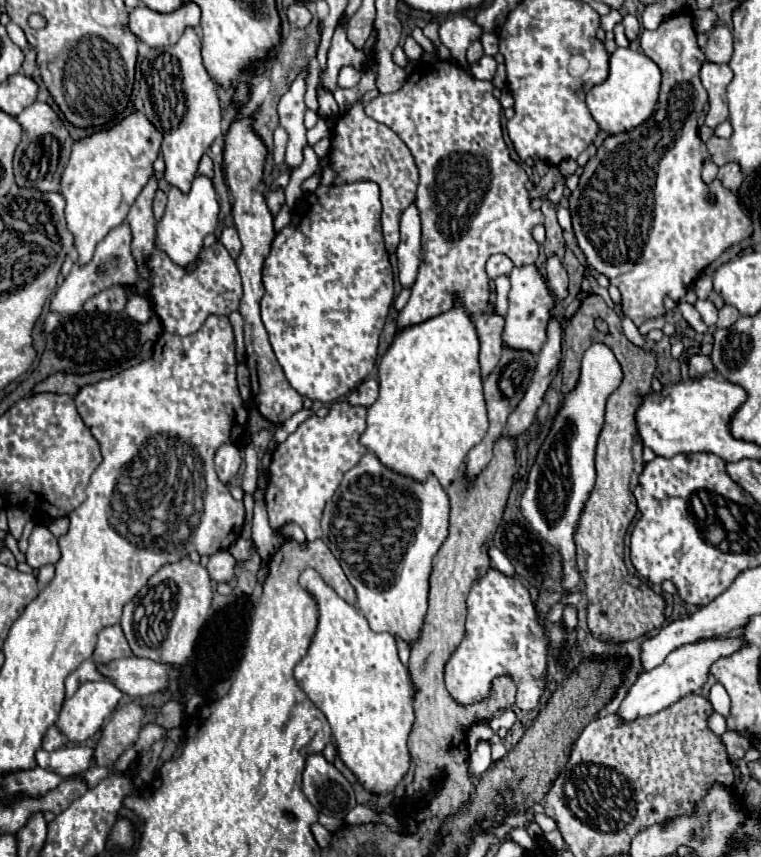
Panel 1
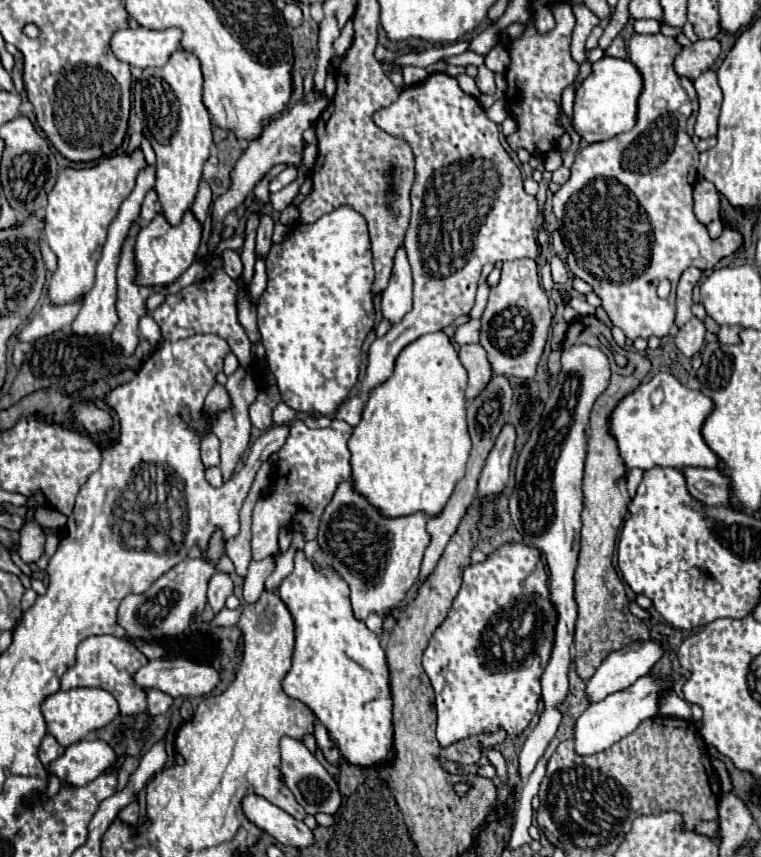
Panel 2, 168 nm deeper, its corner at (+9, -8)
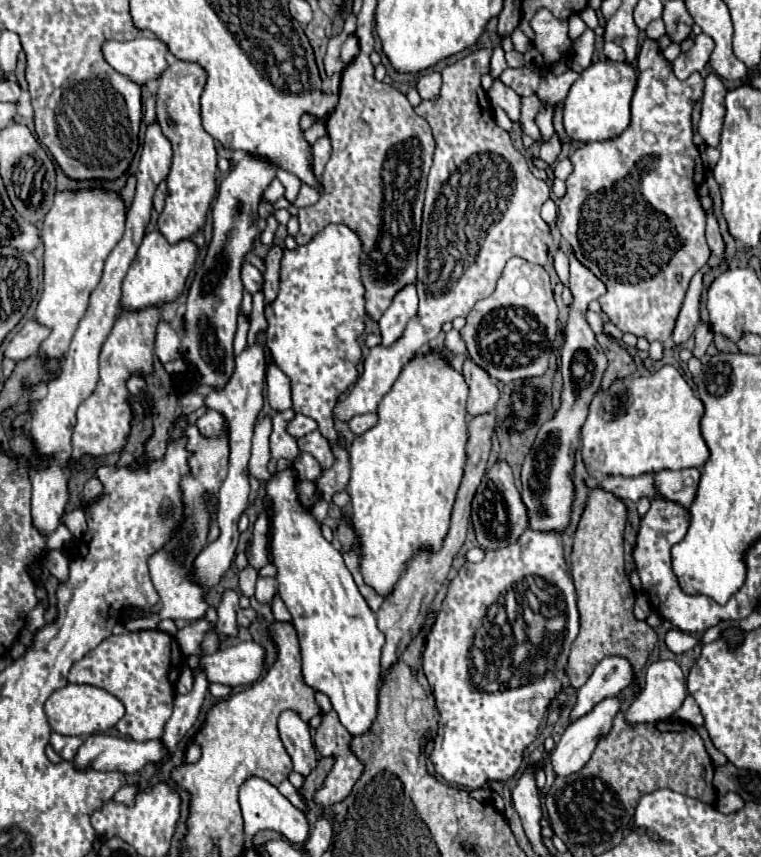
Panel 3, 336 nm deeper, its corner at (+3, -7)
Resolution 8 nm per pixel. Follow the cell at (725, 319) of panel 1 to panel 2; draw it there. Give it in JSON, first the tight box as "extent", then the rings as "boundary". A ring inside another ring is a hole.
{"extent":[717,326,741,344],"boundary":[[[721,326],[717,338],[721,344],[739,344],[741,342],[739,332],[741,332],[741,326]]]}

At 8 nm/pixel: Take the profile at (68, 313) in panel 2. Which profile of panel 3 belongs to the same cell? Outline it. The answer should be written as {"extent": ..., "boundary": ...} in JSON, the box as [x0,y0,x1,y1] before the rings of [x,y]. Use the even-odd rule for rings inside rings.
{"extent":[5,319,51,361],"boundary":[[[35,319],[27,321],[23,329],[13,337],[9,347],[5,349],[5,357],[13,361],[21,361],[21,359],[27,359],[29,355],[35,355],[41,343],[49,337],[49,333],[51,329],[47,329],[45,325],[39,325],[39,321]]]}

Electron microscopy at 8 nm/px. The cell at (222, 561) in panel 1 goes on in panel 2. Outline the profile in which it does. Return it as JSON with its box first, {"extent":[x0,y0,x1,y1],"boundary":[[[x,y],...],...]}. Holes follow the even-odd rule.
{"extent":[207,572,233,614],"boundary":[[[217,572],[211,582],[209,582],[209,592],[207,592],[207,598],[209,598],[209,606],[213,608],[215,614],[219,614],[223,608],[225,608],[225,600],[227,596],[233,594],[233,582],[227,574],[223,572]]]}

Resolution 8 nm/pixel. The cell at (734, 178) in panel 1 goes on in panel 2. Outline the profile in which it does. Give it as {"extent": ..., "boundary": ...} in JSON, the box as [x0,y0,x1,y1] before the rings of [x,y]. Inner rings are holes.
{"extent":[693,180,719,224],"boundary":[[[701,180],[695,184],[695,190],[693,190],[693,212],[695,212],[695,218],[701,222],[701,224],[709,224],[713,220],[719,218],[719,194],[715,190],[715,186],[707,180]]]}

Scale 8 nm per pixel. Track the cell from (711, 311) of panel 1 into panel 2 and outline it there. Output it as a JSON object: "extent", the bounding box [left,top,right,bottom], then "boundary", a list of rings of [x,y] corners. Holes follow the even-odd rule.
{"extent":[675,318,705,358],"boundary":[[[691,318],[683,328],[679,328],[677,336],[675,336],[675,344],[677,348],[687,356],[687,358],[693,358],[701,346],[705,342],[705,326],[701,320],[697,318]]]}

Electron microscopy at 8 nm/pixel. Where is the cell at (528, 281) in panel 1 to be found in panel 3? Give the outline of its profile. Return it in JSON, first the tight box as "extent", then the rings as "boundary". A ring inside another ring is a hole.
{"extent":[461,257,557,383],"boundary":[[[511,257],[493,295],[477,301],[467,315],[461,337],[467,343],[467,355],[483,367],[491,379],[509,383],[515,379],[541,377],[547,371],[547,359],[553,339],[557,337],[557,303],[547,271],[521,257]]]}

